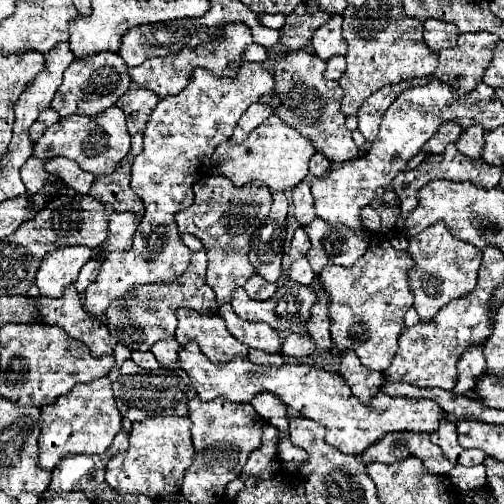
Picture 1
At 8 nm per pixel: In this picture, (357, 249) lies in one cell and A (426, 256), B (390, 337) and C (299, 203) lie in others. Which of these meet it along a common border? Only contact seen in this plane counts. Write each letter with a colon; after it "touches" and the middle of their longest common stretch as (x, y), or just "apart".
A: apart
B: touches (344, 265)
C: touches (309, 222)

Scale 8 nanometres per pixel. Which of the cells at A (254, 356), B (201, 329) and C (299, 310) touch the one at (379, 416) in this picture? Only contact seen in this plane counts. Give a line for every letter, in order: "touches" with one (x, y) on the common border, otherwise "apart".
A: touches (264, 364)
B: touches (207, 356)
C: apart

